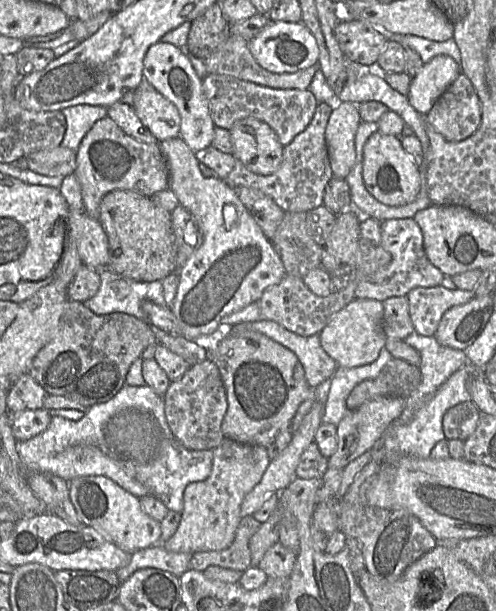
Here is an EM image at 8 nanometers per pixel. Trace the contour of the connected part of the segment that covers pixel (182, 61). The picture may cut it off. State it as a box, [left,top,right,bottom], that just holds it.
[143,40,215,152]

